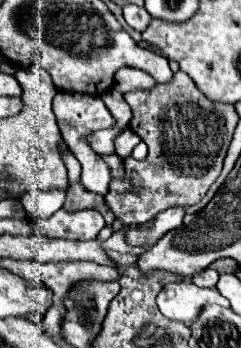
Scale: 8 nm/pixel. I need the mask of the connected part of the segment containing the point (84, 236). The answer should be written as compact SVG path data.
M59 209L49 219L35 219L33 225L41 237L89 241L97 239L99 231L105 225L105 219L95 209L85 209L85 211Z

